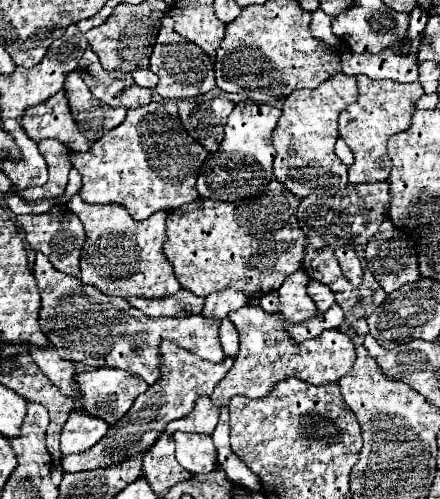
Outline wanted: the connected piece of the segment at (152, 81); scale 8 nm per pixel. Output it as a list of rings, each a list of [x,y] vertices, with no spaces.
[[[135,70],[133,78],[135,78],[135,84],[139,84],[143,88],[155,88],[157,86],[157,76],[151,70]]]

